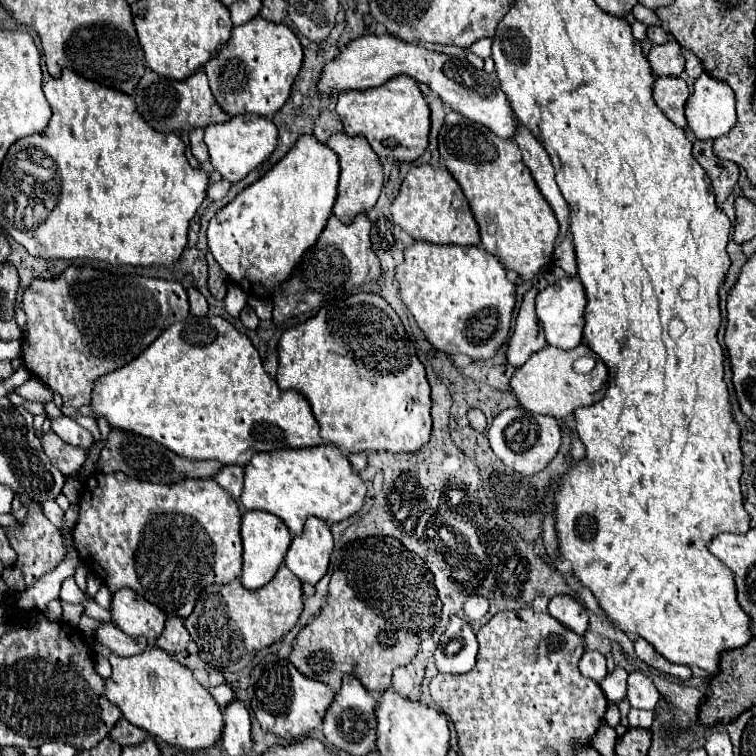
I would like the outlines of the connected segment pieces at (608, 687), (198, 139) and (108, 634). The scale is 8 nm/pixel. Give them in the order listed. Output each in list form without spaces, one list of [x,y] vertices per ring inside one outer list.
[[[616,667],[600,681],[600,687],[610,703],[620,703],[626,697],[626,677],[628,673],[622,667]]]
[[[196,127],[196,129],[190,131],[190,151],[200,163],[208,161],[208,149],[206,149],[206,143],[204,143],[202,137],[204,137],[204,129],[202,127]]]
[[[112,621],[100,623],[94,635],[104,647],[108,647],[114,655],[120,655],[120,657],[132,657],[136,653],[142,653],[148,645],[144,637],[130,637],[122,629],[118,629]]]

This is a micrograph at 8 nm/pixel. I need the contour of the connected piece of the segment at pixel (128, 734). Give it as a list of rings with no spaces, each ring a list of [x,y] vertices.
[[[120,717],[118,723],[110,731],[110,739],[114,739],[120,745],[136,745],[138,741],[144,741],[146,735],[148,733],[144,729],[132,725],[126,717]]]

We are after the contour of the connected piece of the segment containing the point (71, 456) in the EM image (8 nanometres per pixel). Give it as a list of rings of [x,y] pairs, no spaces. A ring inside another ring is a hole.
[[[52,431],[40,435],[42,449],[50,457],[52,465],[58,467],[64,475],[74,475],[86,461],[86,451],[78,447],[70,447],[68,443],[62,443],[62,439],[54,437]]]

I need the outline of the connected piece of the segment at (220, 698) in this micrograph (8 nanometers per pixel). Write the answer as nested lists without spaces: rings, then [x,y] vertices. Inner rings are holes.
[[[218,685],[218,687],[210,687],[210,695],[216,699],[216,703],[222,707],[222,705],[228,705],[232,699],[234,699],[234,693],[230,689],[230,685]]]

